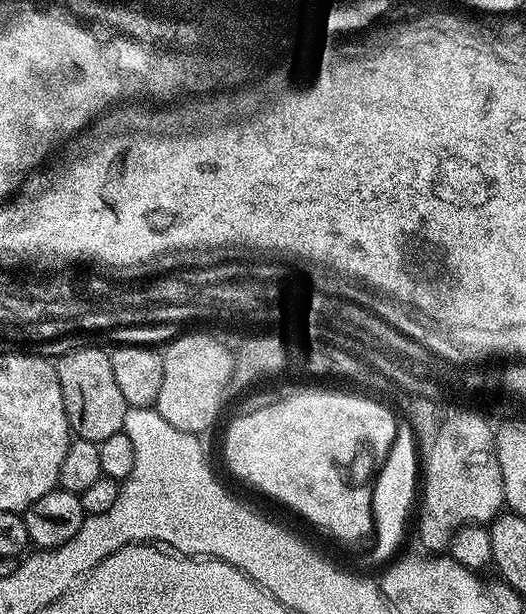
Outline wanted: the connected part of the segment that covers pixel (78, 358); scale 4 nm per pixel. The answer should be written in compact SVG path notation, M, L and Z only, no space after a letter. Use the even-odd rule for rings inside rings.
M76 348L55 357L58 382L62 386L62 402L68 427L79 439L101 441L110 434L124 431L124 419L130 405L122 398L122 390L114 378L111 355L100 348Z

